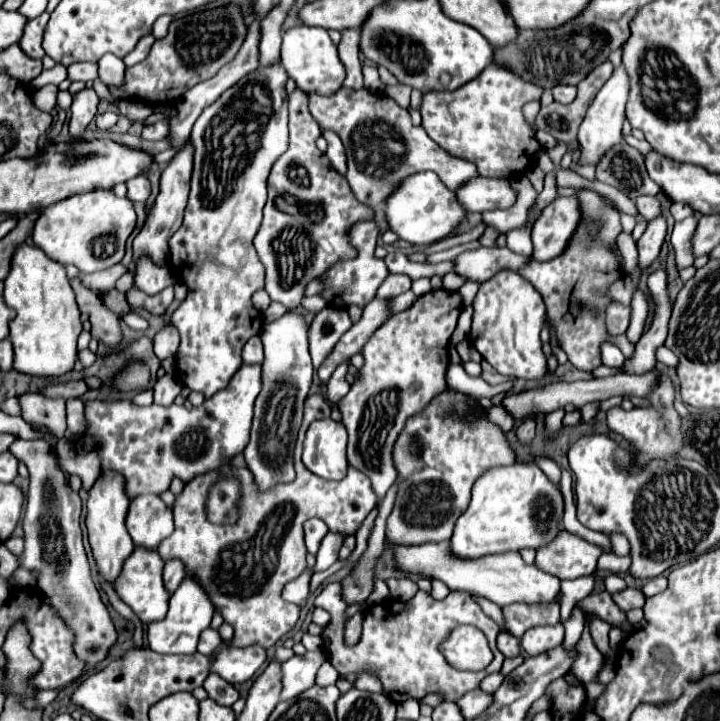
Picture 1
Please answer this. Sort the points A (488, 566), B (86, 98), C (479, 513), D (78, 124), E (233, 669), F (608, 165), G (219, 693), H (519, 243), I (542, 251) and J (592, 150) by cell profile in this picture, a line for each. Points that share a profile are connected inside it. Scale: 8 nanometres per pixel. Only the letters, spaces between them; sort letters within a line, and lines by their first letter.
A
B D
C
E
F
G
H
I
J

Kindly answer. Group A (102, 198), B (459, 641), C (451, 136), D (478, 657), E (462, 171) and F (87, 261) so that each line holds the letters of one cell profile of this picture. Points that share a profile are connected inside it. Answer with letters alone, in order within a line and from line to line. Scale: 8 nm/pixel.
A F
B D
C
E

